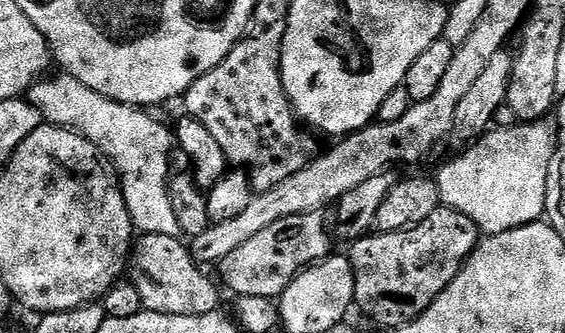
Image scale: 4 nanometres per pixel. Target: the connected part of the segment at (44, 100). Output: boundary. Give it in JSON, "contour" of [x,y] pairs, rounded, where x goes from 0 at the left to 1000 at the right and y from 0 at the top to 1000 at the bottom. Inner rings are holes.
{"contour":[[[110,225],[104,243],[87,243],[60,255],[50,282],[50,300],[71,333],[76,366],[147,399],[170,429],[170,441],[177,441],[219,547],[230,655],[246,703],[317,709],[322,685],[297,592],[304,529],[301,456],[312,447],[312,411],[303,378],[299,387],[285,375],[265,342],[271,336],[257,324],[221,315],[163,273],[163,261],[142,249],[142,237],[133,231]]]}

